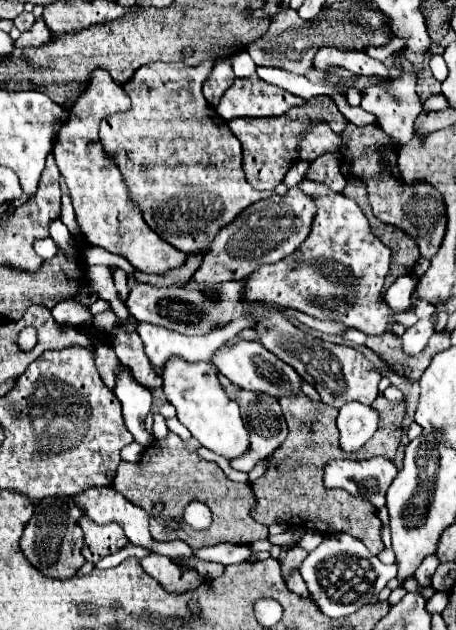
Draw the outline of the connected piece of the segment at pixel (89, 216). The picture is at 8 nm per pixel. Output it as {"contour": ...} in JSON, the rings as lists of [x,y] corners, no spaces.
{"contour":[[[97,71],[93,75],[93,85],[89,85],[87,93],[79,97],[71,109],[71,117],[61,127],[53,155],[69,189],[69,197],[85,241],[89,245],[97,245],[109,253],[125,257],[137,271],[161,275],[183,265],[187,255],[179,249],[173,249],[173,245],[167,245],[161,237],[157,237],[157,233],[149,229],[149,225],[145,225],[141,213],[137,213],[137,207],[127,199],[125,181],[121,181],[117,165],[105,157],[97,137],[99,123],[105,117],[125,109],[129,109],[127,93],[121,89],[121,85],[113,85],[109,73]]]}

